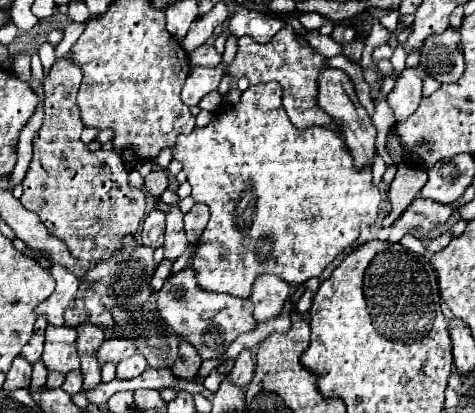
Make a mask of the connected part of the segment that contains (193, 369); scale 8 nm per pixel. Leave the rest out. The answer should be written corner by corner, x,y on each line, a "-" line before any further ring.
180,339
180,359
176,359
176,363
172,367
172,373
178,379
192,381
192,379
198,377
200,365
202,365
202,359
200,359
198,351
194,351
194,347
190,347
190,343

